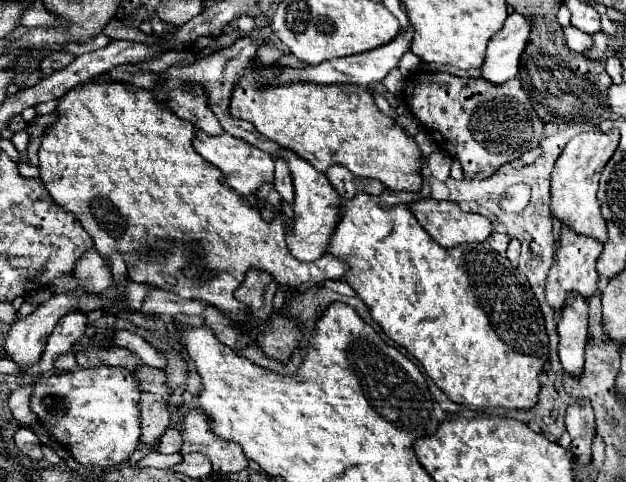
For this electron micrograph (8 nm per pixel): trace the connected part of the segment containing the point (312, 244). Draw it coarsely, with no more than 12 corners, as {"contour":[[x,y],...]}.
{"contour":[[293,151],[295,185],[287,245],[293,257],[317,261],[337,223],[341,199]]}

